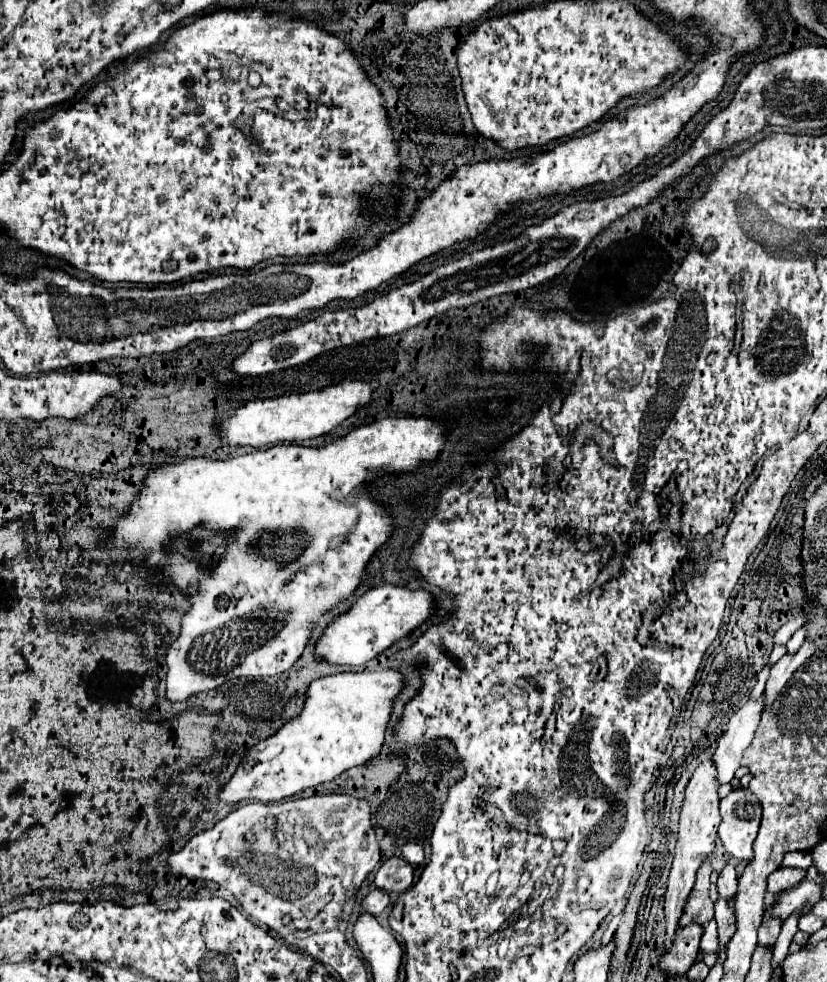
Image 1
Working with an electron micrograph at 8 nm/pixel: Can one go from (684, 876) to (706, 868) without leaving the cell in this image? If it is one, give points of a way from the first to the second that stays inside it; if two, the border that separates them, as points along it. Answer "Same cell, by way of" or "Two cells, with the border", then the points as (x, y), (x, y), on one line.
Two cells, with the border (679, 926), (680, 917), (684, 912), (684, 905), (694, 888), (698, 869), (702, 863), (707, 862)

